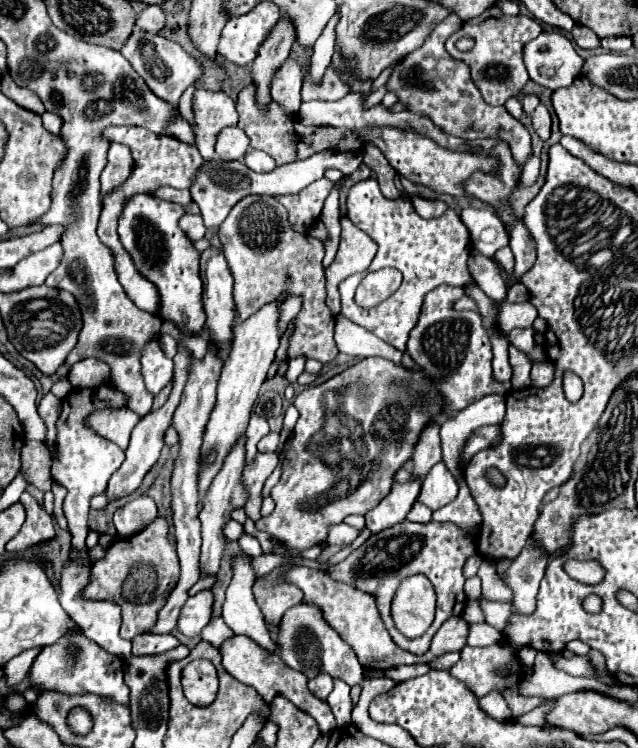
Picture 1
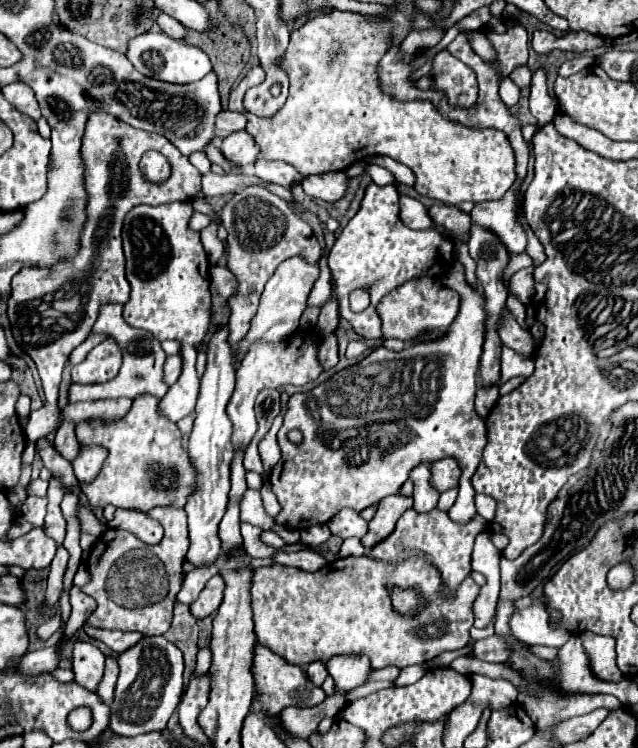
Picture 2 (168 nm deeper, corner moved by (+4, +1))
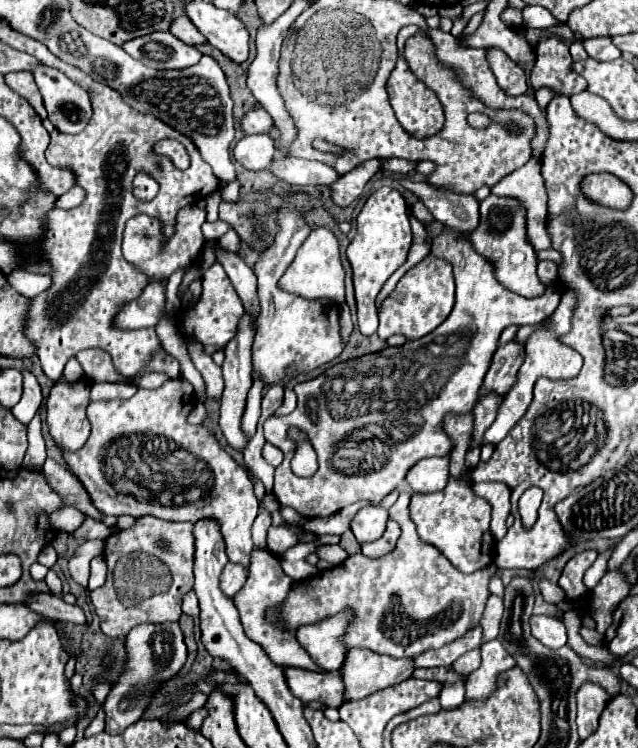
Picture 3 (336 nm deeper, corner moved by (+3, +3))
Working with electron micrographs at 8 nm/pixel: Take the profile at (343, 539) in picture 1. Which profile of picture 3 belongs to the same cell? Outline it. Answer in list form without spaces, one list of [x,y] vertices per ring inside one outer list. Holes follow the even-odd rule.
[[[367,505],[359,509],[351,519],[351,531],[359,543],[375,541],[385,531],[385,523],[389,519],[387,509]]]

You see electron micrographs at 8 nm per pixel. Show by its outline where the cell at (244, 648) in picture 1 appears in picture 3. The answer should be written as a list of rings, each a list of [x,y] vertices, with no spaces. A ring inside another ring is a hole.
[[[283,667],[283,673],[289,691],[303,703],[323,701],[327,707],[335,707],[335,709],[343,703],[341,701],[343,685],[339,673],[331,675],[331,673],[319,673],[299,667]]]

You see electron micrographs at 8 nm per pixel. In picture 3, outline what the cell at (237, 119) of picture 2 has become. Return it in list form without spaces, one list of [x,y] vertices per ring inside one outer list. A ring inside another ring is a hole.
[[[251,109],[241,119],[241,129],[245,133],[267,133],[273,127],[273,119],[263,109]]]

